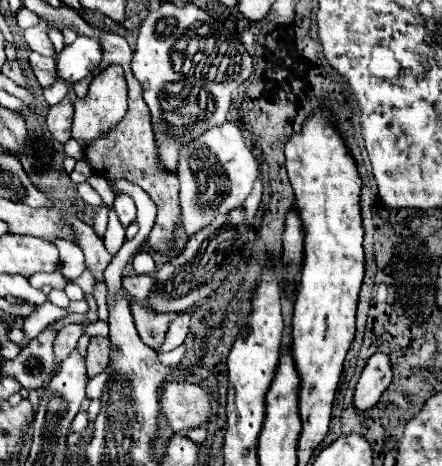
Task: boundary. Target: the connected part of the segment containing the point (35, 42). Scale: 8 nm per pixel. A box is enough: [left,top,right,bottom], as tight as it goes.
[24,20,54,56]

